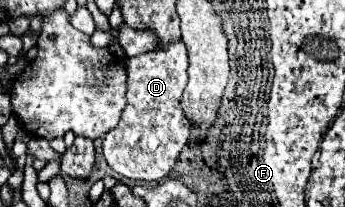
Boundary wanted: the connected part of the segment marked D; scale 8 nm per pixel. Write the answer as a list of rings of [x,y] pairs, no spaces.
[[[182,39],[168,43],[164,49],[128,59],[128,103],[118,127],[108,131],[102,141],[104,157],[112,171],[138,181],[160,181],[172,171],[184,145],[188,145],[192,127],[192,121],[180,107],[180,97],[188,81],[186,67],[188,57]]]

